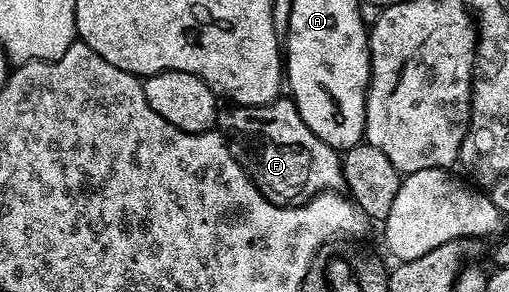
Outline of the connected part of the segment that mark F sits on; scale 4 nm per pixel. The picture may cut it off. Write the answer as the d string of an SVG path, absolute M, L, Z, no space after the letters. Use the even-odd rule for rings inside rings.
M280 97L260 107L228 106L228 111L220 110L217 115L217 130L227 140L227 147L233 157L247 170L247 175L257 185L257 189L269 201L282 207L293 207L307 203L314 195L324 191L338 192L343 187L343 160L340 152L334 147L325 145L305 121L301 121L301 113L294 99Z

